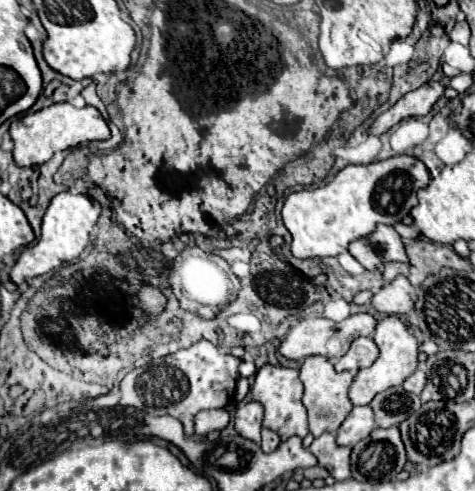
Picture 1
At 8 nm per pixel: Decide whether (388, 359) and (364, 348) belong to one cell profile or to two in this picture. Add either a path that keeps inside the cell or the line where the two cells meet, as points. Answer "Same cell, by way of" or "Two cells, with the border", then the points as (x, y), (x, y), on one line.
Two cells, with the border (355, 374), (361, 368), (366, 368), (372, 365), (372, 363), (374, 363), (374, 361), (378, 358), (378, 346), (374, 343), (373, 336)

